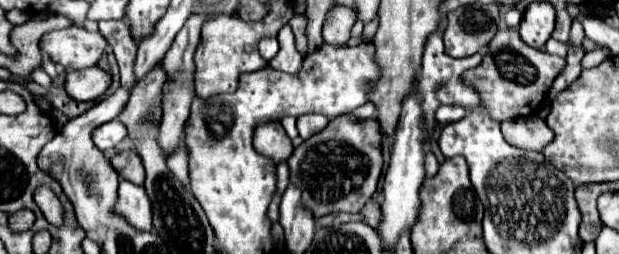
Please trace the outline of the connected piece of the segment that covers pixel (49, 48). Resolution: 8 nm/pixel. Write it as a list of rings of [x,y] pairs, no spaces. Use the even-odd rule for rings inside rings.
[[[68,26],[64,30],[52,30],[44,34],[40,48],[54,64],[70,70],[84,70],[98,64],[106,50],[106,40],[100,32]]]

